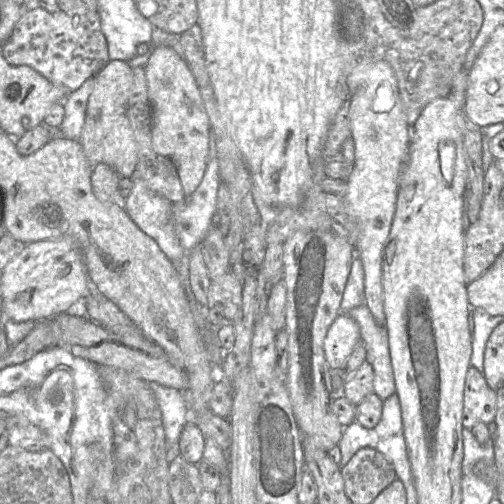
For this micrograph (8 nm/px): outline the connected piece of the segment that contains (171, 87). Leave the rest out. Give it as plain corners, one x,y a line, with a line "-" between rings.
156,46
144,66
152,113
152,146
159,155
171,159
184,193
195,192
207,166
211,121
195,76
189,65
173,48

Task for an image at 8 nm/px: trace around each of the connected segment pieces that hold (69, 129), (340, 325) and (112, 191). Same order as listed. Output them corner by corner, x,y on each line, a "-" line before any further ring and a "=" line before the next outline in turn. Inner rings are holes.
94,77
88,78
76,90
69,92
62,102
64,108
64,119
58,127
59,135
80,141
88,98
92,92
=
340,313
328,329
323,348
330,368
339,369
361,341
360,328
350,314
=
98,163
92,167
91,184
95,196
103,202
111,202
124,209
125,198
119,192
121,176
110,165

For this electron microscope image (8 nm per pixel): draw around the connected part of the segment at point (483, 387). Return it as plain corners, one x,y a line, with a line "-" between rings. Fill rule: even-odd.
470,365
467,370
463,395
462,424
472,429
481,422
494,422
497,411
497,391
491,389
483,374

